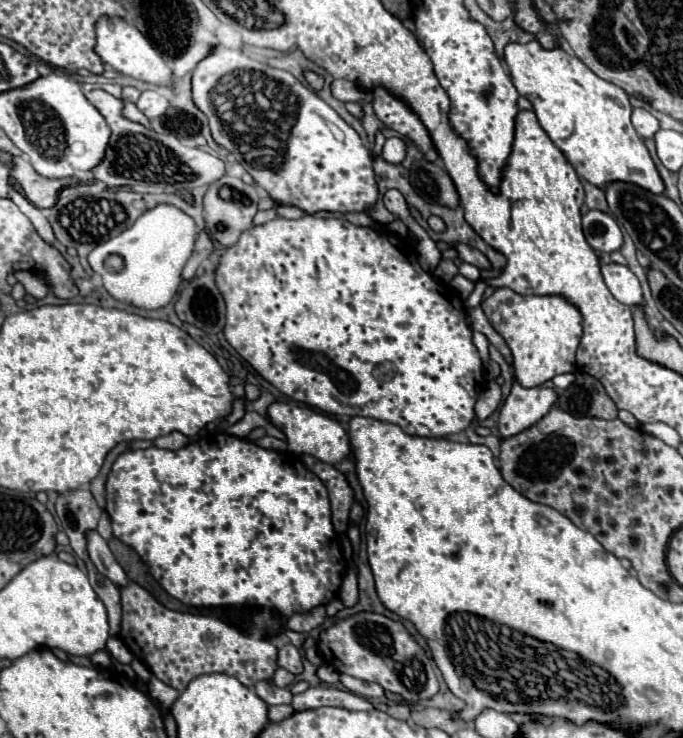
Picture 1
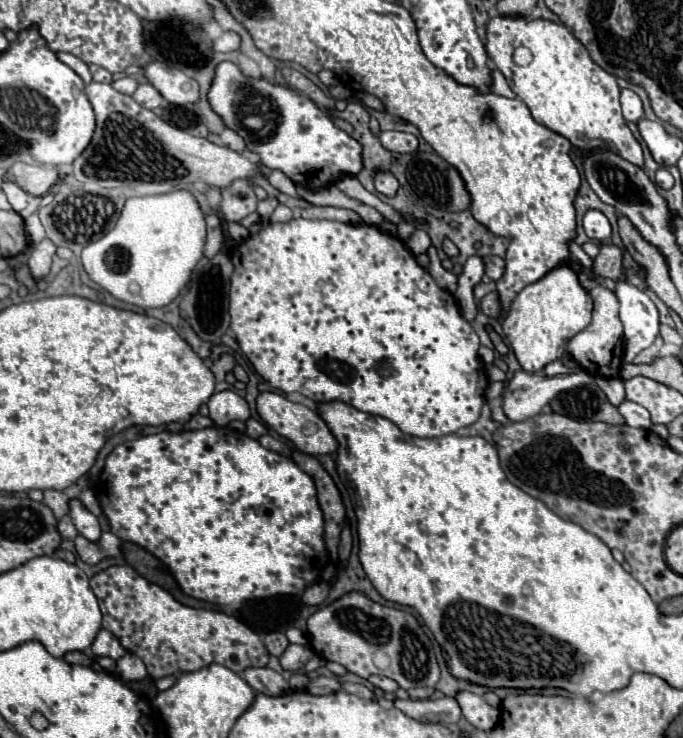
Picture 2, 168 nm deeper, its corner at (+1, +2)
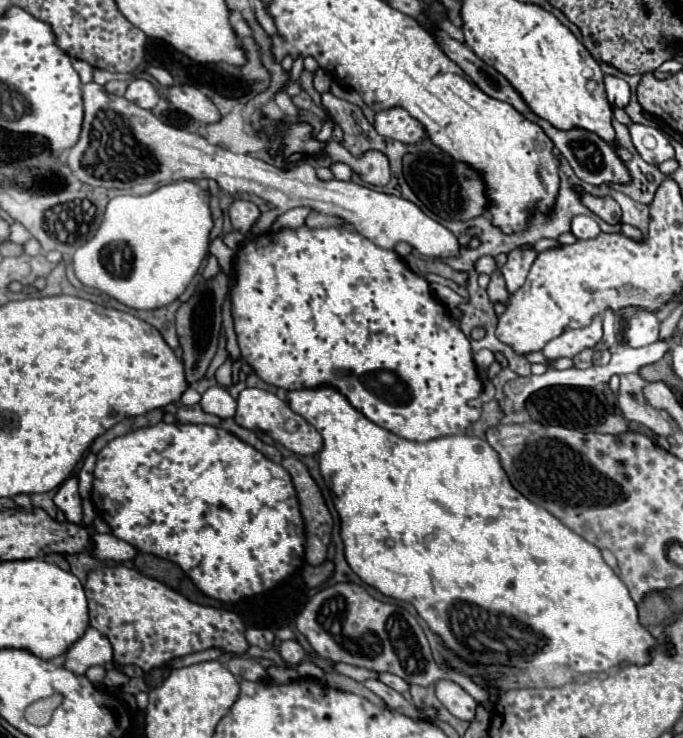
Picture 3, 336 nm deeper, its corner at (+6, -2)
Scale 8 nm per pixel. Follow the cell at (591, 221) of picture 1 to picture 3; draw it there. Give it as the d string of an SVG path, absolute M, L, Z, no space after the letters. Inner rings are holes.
M575 216L571 220L571 232L573 232L575 238L581 240L581 238L593 238L601 230L599 230L599 226L597 226L597 222L593 218L589 218L589 216Z

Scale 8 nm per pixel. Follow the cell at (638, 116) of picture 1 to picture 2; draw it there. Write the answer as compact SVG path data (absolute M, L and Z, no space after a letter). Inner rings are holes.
M622 90L620 96L620 104L622 104L622 114L628 122L640 122L644 118L644 108L642 108L642 100L632 92L632 90Z

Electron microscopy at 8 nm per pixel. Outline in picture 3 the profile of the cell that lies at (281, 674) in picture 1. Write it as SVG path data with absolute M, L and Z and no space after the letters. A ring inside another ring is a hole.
M283 640L279 646L279 654L291 666L297 666L305 658L305 650L297 640Z

